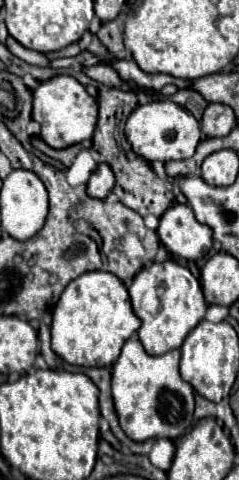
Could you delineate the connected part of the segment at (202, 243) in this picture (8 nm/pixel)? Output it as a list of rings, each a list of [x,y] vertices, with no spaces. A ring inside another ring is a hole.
[[[182,203],[172,205],[160,217],[156,233],[168,251],[182,259],[200,259],[212,249],[210,227],[198,223],[192,209]]]

